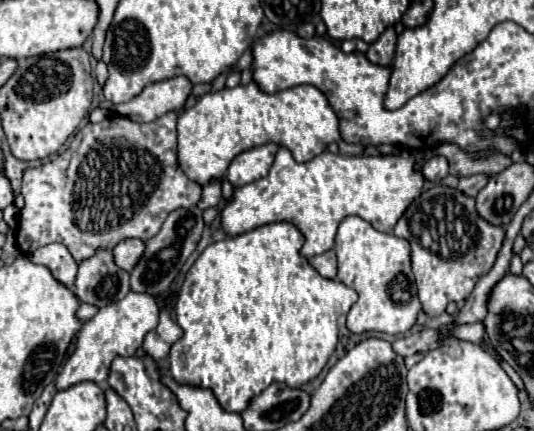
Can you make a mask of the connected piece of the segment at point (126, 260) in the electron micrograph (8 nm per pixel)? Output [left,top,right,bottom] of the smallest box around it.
[112,239,144,271]

